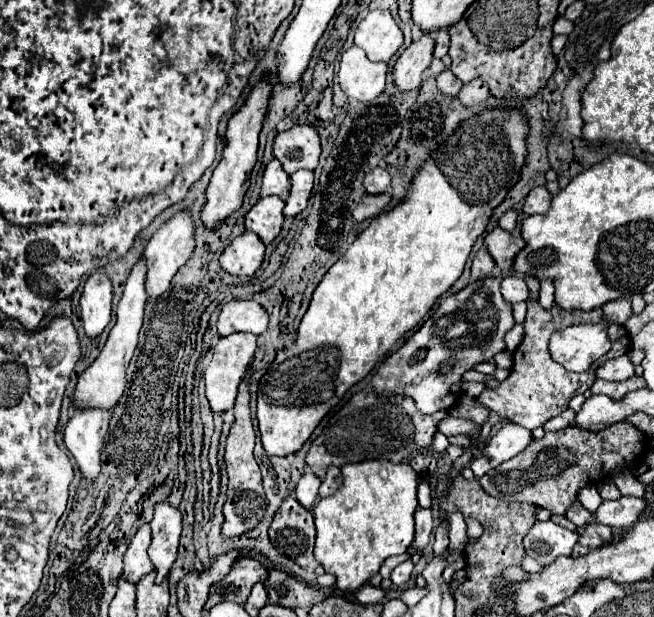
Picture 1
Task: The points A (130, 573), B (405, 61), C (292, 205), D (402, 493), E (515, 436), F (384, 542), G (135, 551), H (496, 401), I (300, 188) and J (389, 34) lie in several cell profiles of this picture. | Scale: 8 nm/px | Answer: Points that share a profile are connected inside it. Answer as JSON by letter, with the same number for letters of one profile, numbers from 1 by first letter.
{"A":1,"B":2,"C":3,"D":4,"E":5,"F":4,"G":1,"H":6,"I":3,"J":7}

